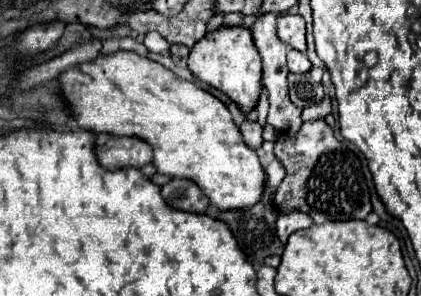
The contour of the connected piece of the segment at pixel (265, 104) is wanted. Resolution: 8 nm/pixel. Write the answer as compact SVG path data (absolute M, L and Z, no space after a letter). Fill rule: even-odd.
M263 83L262 85L263 85L263 88L262 88L262 92L260 94L260 98L257 104L258 106L256 107L256 109L258 111L257 122L262 127L264 127L267 124L266 119L268 114L269 102L268 102L268 92L266 90L266 87L264 86Z

